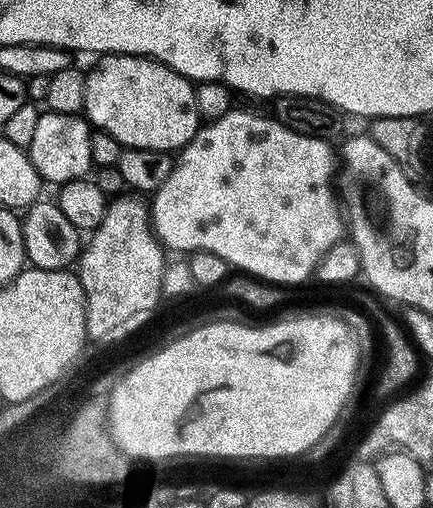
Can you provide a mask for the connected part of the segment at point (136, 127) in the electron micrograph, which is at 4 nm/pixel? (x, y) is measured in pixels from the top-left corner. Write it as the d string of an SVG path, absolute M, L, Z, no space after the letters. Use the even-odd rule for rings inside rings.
M106 54L94 62L97 63L93 71L90 69L85 75L83 114L90 127L97 129L98 126L103 133L110 134L118 142L118 147L177 152L197 135L203 121L196 108L195 86L190 79L154 58L140 58L134 54Z

